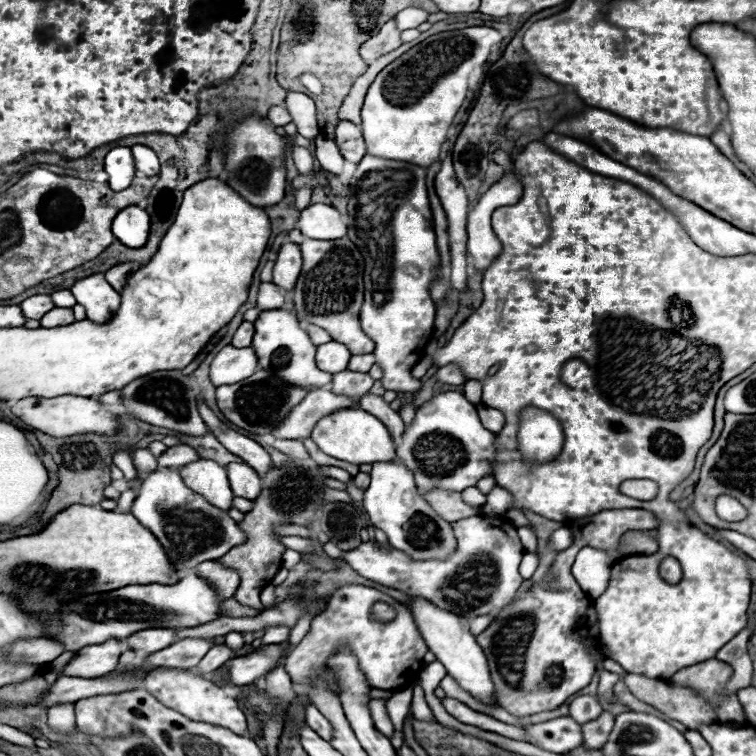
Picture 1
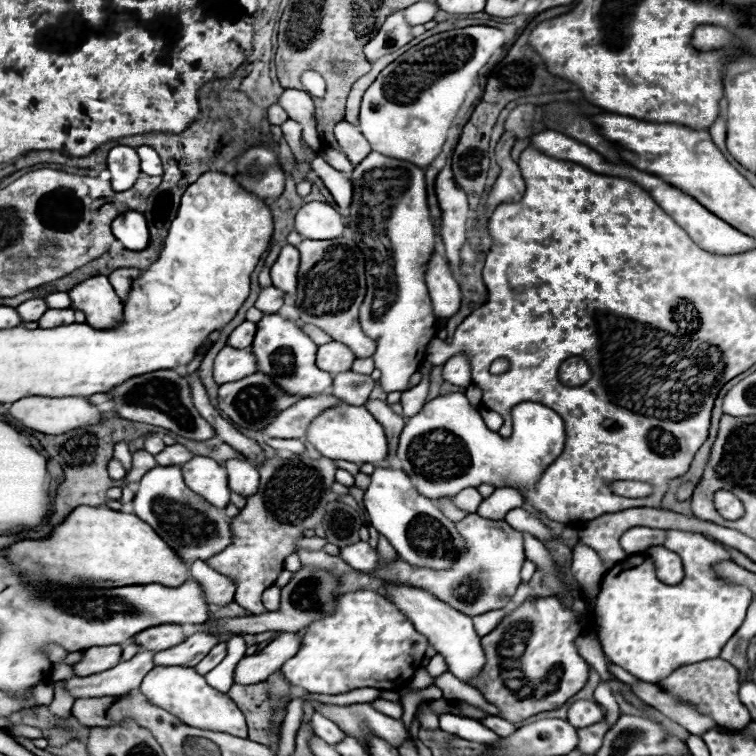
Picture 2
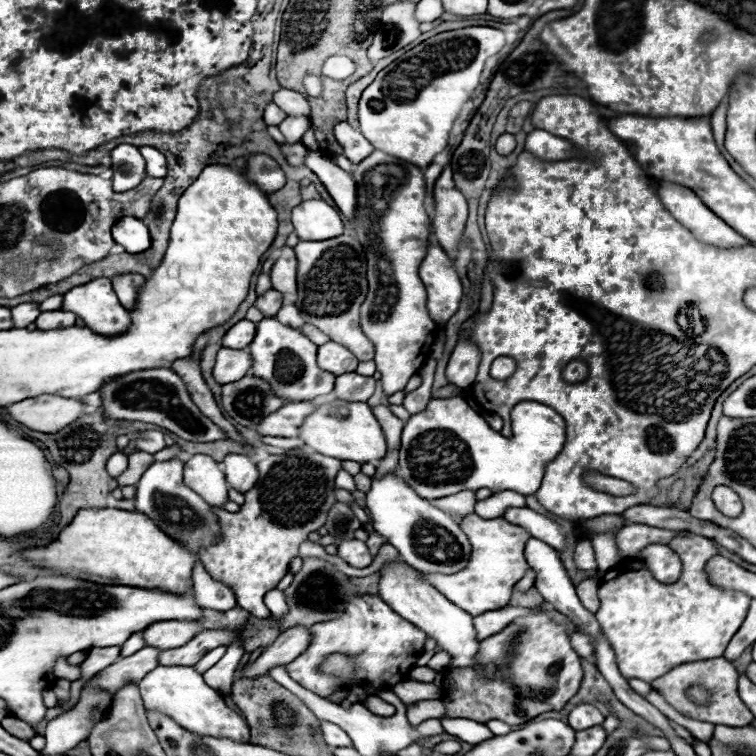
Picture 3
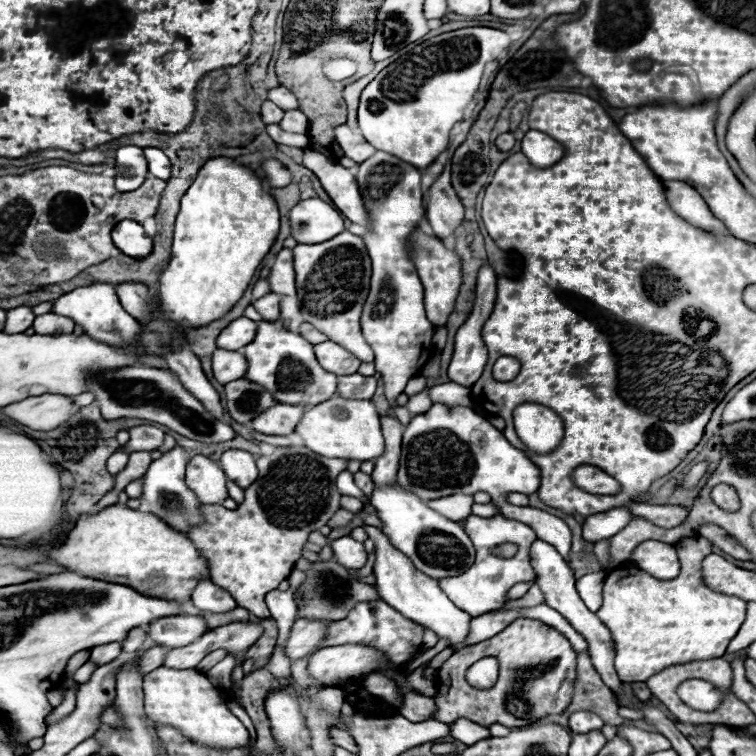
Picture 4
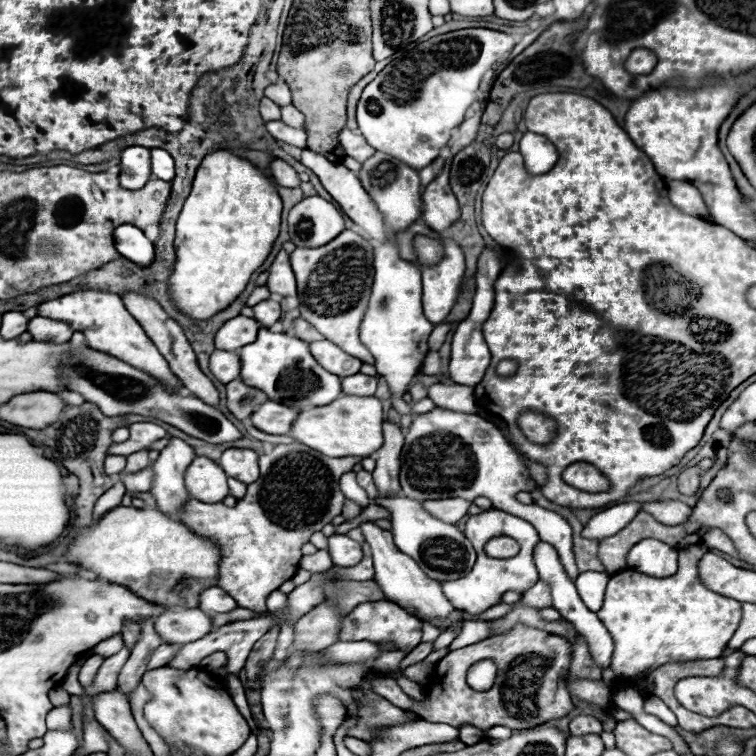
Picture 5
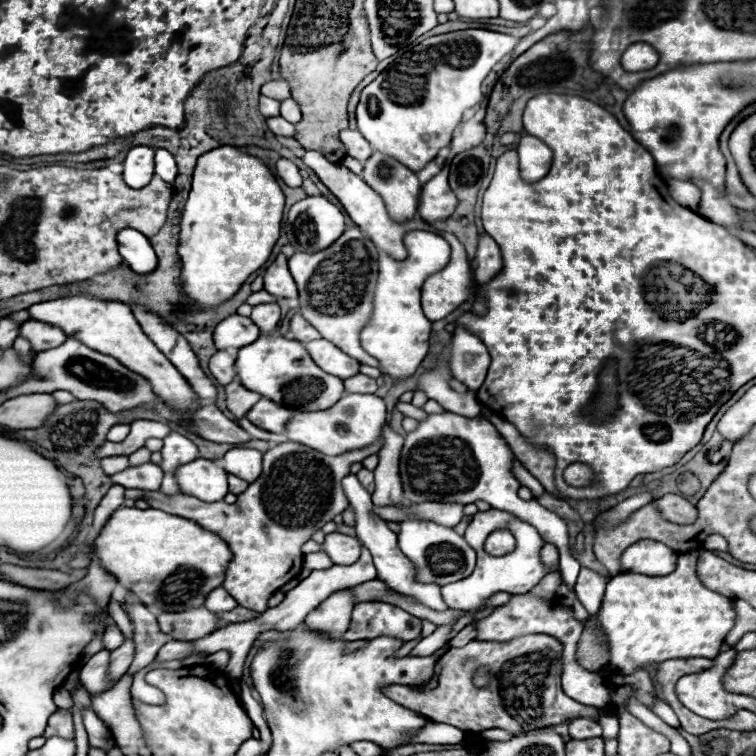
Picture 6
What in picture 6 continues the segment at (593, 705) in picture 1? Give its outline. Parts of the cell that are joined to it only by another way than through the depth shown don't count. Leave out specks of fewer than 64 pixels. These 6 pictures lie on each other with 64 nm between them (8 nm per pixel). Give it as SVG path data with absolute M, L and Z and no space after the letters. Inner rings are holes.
M576 718L568 726L568 734L572 740L588 740L588 738L598 738L602 736L602 728L598 722L588 720L588 718Z

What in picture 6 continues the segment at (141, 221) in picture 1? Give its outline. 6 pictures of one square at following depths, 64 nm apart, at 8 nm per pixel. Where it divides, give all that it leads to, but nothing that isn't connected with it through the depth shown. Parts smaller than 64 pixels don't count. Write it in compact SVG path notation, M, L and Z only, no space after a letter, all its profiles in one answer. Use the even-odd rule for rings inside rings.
M124 228L118 232L118 244L120 244L120 256L124 262L138 274L150 274L158 266L156 254L144 234L132 228Z

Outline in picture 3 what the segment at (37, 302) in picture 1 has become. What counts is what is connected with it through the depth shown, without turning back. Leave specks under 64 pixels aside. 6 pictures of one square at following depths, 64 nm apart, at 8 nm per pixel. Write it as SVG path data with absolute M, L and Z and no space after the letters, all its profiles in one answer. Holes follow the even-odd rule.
M18 304L12 308L12 328L26 328L38 318L38 304Z

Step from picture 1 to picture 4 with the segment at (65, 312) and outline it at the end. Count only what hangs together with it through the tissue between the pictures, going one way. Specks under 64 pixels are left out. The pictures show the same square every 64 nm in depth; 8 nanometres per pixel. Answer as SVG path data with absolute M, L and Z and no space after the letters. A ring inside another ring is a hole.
M42 314L36 316L32 322L32 328L36 334L66 334L74 332L74 322L66 316L56 316L56 314Z

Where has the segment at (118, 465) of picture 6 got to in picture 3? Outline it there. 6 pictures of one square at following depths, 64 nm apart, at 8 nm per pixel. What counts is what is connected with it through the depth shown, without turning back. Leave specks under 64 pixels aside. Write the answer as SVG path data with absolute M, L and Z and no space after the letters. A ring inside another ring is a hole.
M116 452L114 456L110 456L110 460L106 464L110 476L114 476L114 478L118 478L126 470L126 466L128 466L128 456L122 452Z

